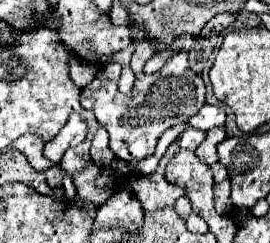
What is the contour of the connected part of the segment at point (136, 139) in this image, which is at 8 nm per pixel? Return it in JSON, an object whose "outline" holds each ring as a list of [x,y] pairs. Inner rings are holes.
{"outline":[[[134,42],[134,44],[136,52],[130,60],[130,68],[136,74],[136,82],[130,94],[122,94],[118,90],[118,74],[120,74],[118,64],[108,64],[100,68],[96,78],[86,88],[82,88],[80,94],[82,106],[90,110],[96,116],[98,124],[110,134],[110,150],[114,152],[114,156],[130,164],[152,156],[156,142],[166,128],[180,122],[188,122],[190,116],[196,114],[196,110],[200,110],[200,106],[206,104],[204,80],[190,70],[186,52],[176,52],[160,72],[148,76],[144,74],[142,68],[156,50],[152,42]]]}

